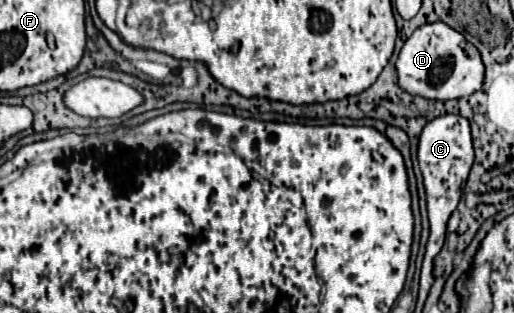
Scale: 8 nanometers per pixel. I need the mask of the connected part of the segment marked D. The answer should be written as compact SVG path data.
M438 20L436 28L416 28L414 34L404 42L398 60L396 60L400 88L412 96L434 98L434 100L452 100L464 98L478 92L484 84L484 62L474 48L460 32L450 28L446 22Z

